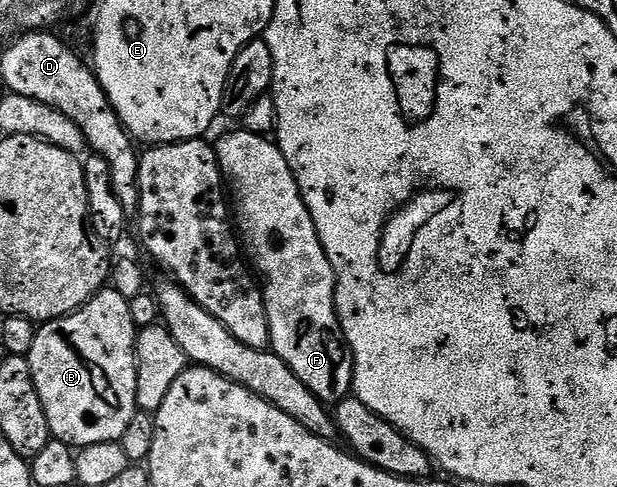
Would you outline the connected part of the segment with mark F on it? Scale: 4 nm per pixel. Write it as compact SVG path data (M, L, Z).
M243 128L237 132L226 133L216 141L214 153L218 157L222 180L232 202L232 221L237 236L249 264L260 278L270 328L270 349L280 359L284 359L288 367L292 367L292 375L296 375L296 379L300 379L300 383L304 383L312 395L327 403L337 403L351 396L354 387L354 356L338 322L338 312L334 310L336 275L332 271L332 263L328 263L328 255L320 243L316 223L312 223L312 215L300 195L300 187L292 175L292 167L288 167L288 159L284 159L277 144L269 136L250 133Z

